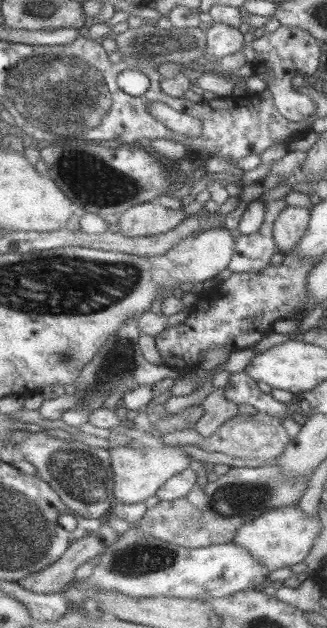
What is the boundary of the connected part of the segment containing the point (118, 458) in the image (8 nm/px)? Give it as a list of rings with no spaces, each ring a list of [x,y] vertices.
[[[117,447],[110,450],[112,455],[112,468],[115,470],[115,485],[112,492],[117,502],[135,504],[157,495],[162,485],[173,475],[189,468],[191,457],[179,448],[127,448]]]

